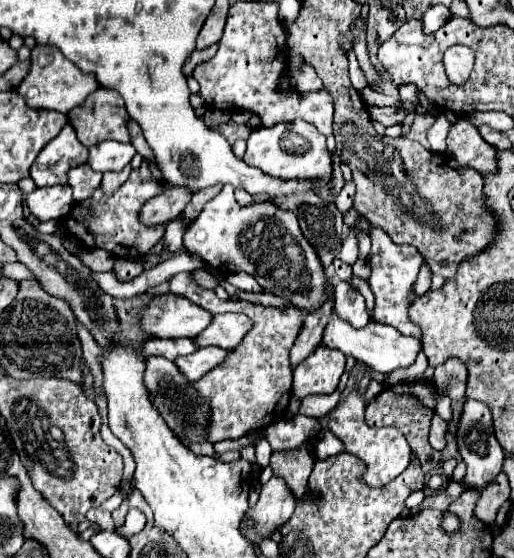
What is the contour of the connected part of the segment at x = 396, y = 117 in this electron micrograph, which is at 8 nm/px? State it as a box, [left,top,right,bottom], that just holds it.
[369,106,405,127]

